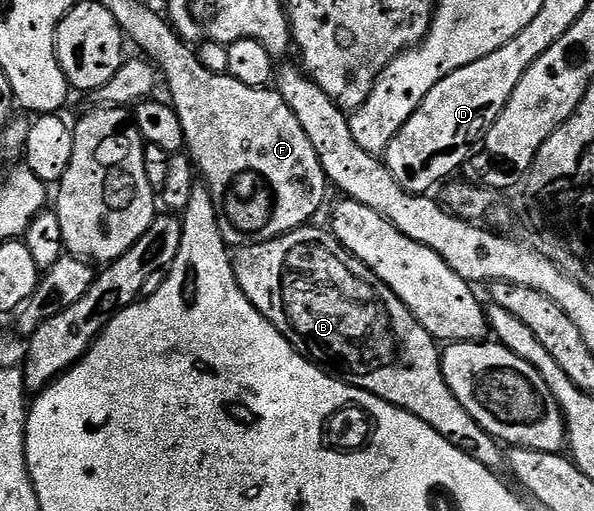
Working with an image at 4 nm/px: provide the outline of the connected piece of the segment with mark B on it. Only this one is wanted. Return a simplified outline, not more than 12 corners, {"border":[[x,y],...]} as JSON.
{"border":[[330,230],[242,248],[251,304],[306,357],[481,465],[440,344]]}

